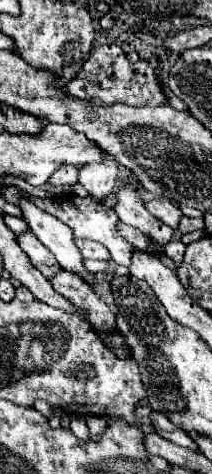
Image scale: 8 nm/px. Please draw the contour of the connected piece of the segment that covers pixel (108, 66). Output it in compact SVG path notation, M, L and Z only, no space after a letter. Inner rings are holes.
M100 45L96 47L88 61L82 65L82 71L78 71L78 75L66 83L66 93L80 97L80 99L88 99L96 105L112 105L116 101L126 103L126 105L134 105L134 107L158 107L162 103L168 103L166 93L158 81L158 73L156 69L150 65L148 59L140 59L138 63L130 63L126 53L118 47L118 45Z

